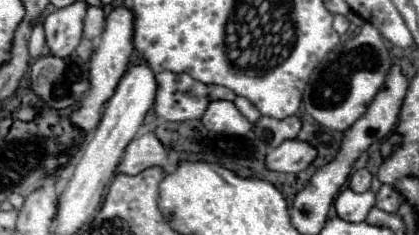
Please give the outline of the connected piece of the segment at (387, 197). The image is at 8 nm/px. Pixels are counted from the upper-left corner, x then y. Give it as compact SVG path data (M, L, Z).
M383 185L377 193L377 207L387 213L395 213L399 205L401 205L401 195L391 185Z

